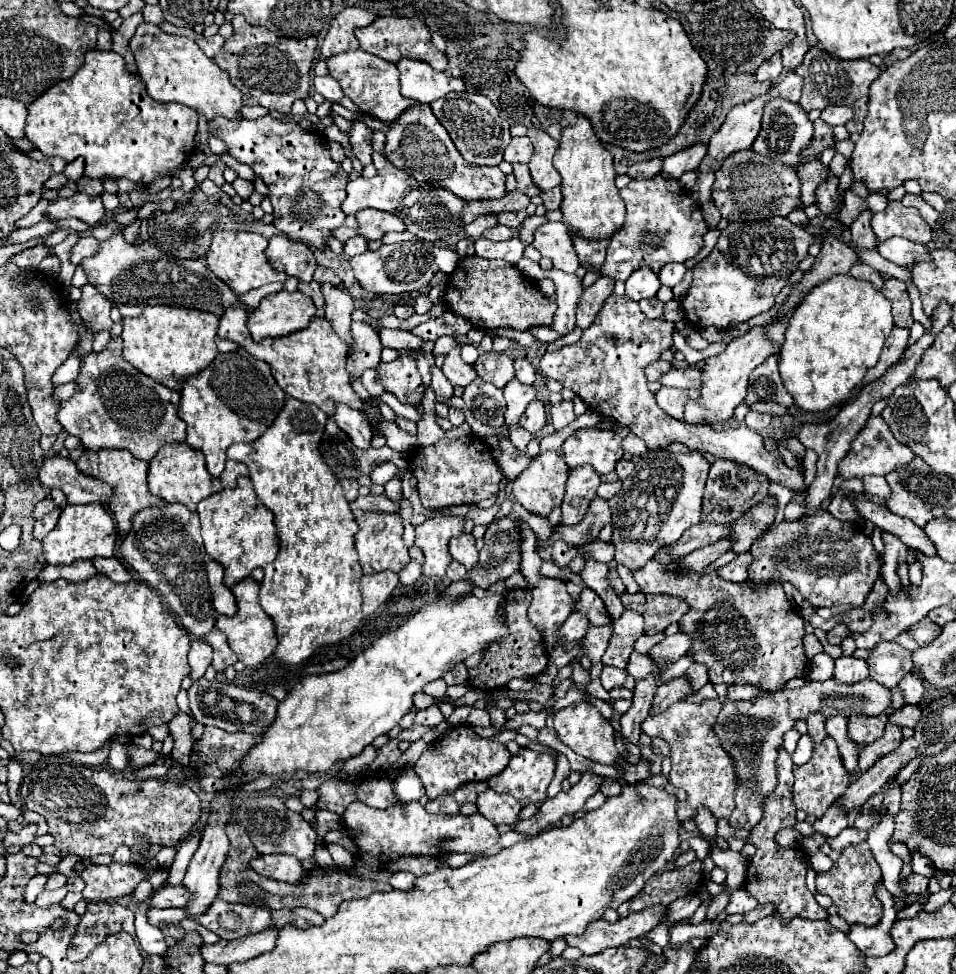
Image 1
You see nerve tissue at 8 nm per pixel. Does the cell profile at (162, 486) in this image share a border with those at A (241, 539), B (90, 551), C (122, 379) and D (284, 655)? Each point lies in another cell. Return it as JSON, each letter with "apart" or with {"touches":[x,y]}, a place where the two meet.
{"A":{"touches":[219,490]},"B":"apart","C":{"touches":[163,446]},"D":{"touches":[245,465]}}

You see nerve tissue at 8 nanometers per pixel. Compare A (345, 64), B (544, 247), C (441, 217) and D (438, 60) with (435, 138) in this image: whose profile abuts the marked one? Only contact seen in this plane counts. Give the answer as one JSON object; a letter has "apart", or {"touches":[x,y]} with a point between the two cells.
{"A":{"touches":[401,112]},"B":"apart","C":{"touches":[421,182]},"D":"apart"}

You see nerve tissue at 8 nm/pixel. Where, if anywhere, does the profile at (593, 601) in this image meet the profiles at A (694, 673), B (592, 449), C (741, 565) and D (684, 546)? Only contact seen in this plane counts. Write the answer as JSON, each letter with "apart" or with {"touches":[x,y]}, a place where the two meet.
{"A":"apart","B":"apart","C":"apart","D":"apart"}

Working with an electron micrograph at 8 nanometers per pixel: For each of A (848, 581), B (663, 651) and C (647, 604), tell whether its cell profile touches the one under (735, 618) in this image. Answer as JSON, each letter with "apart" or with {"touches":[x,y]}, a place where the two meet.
{"A":{"touches":[761,588]},"B":{"touches":[689,637]},"C":{"touches":[670,596]}}

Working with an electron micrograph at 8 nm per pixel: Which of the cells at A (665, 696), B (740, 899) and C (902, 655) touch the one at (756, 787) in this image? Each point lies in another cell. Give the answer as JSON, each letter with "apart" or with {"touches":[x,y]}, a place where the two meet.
{"A":"apart","B":"apart","C":{"touches":[879,684]}}

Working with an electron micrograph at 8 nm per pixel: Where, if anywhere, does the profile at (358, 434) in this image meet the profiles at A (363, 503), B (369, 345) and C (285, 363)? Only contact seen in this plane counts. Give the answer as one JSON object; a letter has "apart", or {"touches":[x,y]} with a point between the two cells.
{"A":"apart","B":"apart","C":{"touches":[347,405]}}

